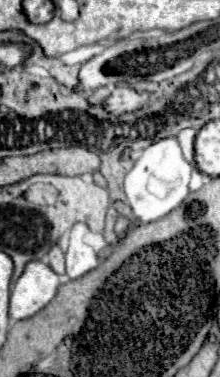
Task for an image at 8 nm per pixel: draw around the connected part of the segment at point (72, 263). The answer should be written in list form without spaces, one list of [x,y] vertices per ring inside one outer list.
[[[76,224],[70,230],[70,240],[66,250],[66,274],[70,280],[82,278],[100,264],[96,252],[86,242],[86,234],[88,234],[88,226],[84,224]]]

